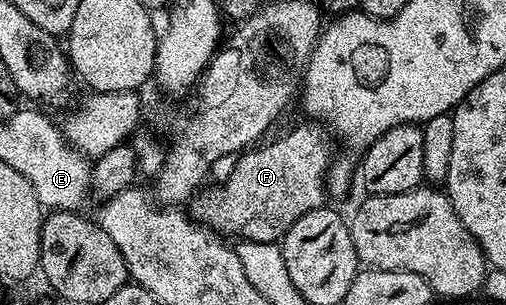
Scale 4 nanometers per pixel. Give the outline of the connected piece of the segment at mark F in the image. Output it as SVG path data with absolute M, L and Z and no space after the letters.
M308 125L312 126L298 126L289 134L282 135L277 142L270 143L269 146L260 144L243 151L231 163L233 164L232 171L221 186L210 187L209 185L191 199L190 206L193 206L193 210L190 210L191 217L200 225L207 226L208 229L221 236L233 234L233 239L245 242L279 243L286 231L299 218L306 216L306 212L321 209L325 205L328 168L334 161L332 146L328 143L330 134L323 125Z

